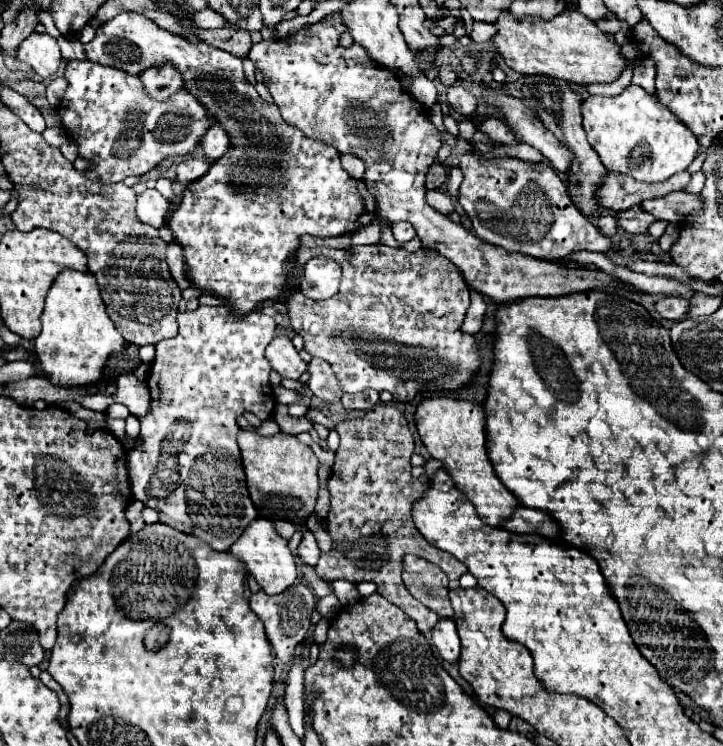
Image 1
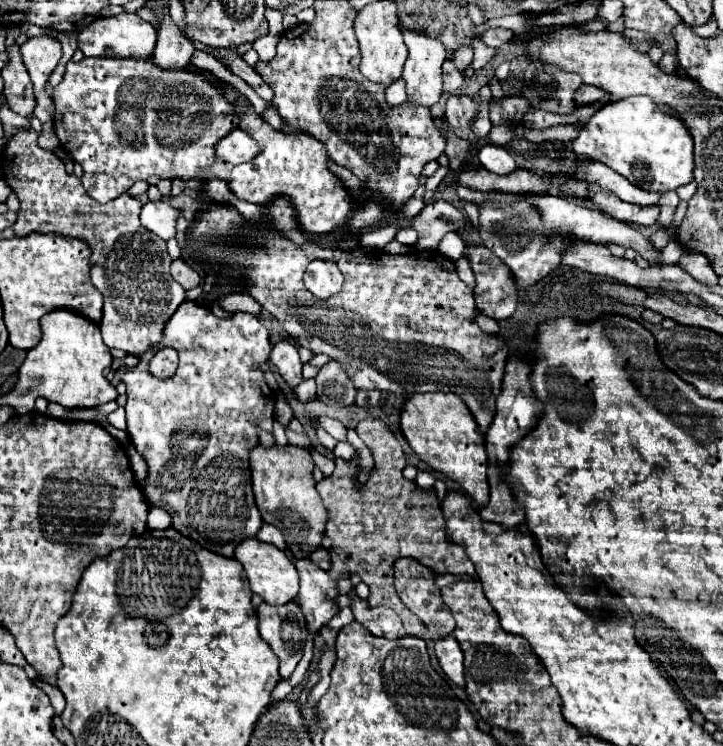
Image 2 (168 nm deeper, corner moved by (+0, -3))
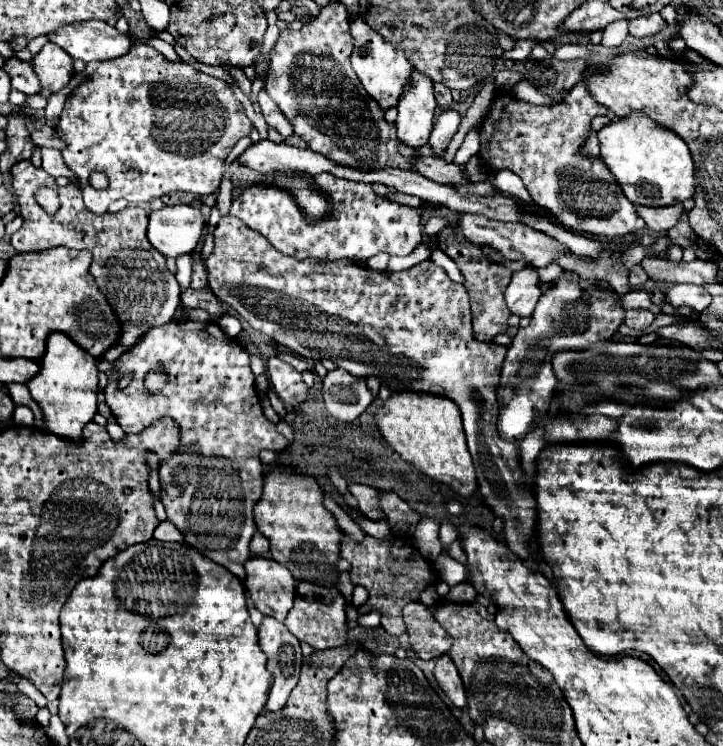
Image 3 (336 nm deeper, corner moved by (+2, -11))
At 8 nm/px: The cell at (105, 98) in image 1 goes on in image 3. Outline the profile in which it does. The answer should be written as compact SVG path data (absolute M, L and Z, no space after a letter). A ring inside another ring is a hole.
M132 45L132 49L120 59L92 61L86 65L86 73L90 75L90 81L80 83L72 91L56 131L66 143L62 157L80 179L84 187L84 205L92 213L104 215L108 205L116 199L148 203L150 199L172 191L190 191L200 197L218 191L228 153L252 131L252 121L246 117L242 103L236 99L228 83L204 75L188 63L168 61L150 45ZM94 171L108 175L108 189L96 191L88 185L88 177Z

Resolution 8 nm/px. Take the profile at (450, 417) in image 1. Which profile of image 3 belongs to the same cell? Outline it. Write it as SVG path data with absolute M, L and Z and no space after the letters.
M418 391L392 393L376 413L376 427L392 449L424 475L446 483L460 497L470 497L476 491L476 473L466 447L460 409L454 401Z

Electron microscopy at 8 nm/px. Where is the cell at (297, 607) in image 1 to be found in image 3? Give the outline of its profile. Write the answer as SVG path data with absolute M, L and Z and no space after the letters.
M264 617L262 625L258 627L258 641L268 657L266 669L274 677L264 709L280 711L286 705L290 691L298 683L302 667L300 641L286 629L284 623L276 623L276 619L268 617Z

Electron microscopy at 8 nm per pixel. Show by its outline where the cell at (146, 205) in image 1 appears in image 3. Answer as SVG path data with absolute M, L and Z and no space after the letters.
M190 205L162 207L150 213L148 241L164 257L178 259L180 255L194 251L202 227L204 221L200 209L194 209Z

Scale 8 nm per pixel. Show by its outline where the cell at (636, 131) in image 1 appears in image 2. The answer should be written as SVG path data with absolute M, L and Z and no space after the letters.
M634 95L600 107L580 129L572 147L576 155L590 155L630 179L632 185L656 193L690 183L694 171L694 143L688 129L678 117L662 113L646 95Z

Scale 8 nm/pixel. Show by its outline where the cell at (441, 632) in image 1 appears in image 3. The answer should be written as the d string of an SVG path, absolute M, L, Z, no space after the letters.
M442 655L440 659L436 659L434 679L438 681L440 689L448 695L448 699L452 701L454 707L466 709L466 693L464 693L464 685L462 685L462 679L460 679L458 671L456 671L456 665L448 659L448 655Z

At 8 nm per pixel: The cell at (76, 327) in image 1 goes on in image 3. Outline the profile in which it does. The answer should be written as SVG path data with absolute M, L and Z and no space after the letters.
M52 333L46 343L46 355L40 361L40 373L28 383L28 389L42 411L42 431L80 443L84 425L96 415L96 359L86 355L86 351L80 351L80 347L76 347L66 335Z

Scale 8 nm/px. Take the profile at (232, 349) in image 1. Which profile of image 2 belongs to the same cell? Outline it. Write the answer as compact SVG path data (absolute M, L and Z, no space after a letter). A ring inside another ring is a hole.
M184 301L182 307L178 307L178 311L170 317L170 323L166 323L166 339L162 339L162 347L166 345L176 349L180 357L178 369L172 377L160 379L148 369L158 347L154 347L154 351L146 351L146 355L140 355L140 365L122 377L128 397L128 433L136 451L148 465L148 477L142 481L142 493L152 507L162 507L170 513L172 527L176 531L198 541L208 551L232 557L234 547L240 541L254 537L262 527L262 517L252 495L248 451L250 447L258 445L256 427L272 431L274 423L276 393L268 387L260 369L272 351L270 335L268 329L250 313L238 311L226 319L220 319L208 307L194 301ZM178 443L204 443L204 451L198 455L182 453Z

